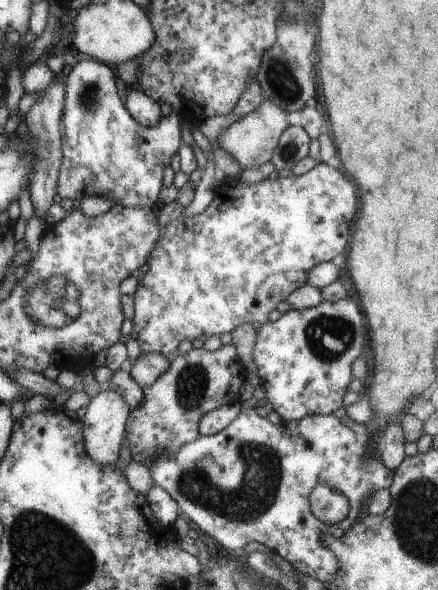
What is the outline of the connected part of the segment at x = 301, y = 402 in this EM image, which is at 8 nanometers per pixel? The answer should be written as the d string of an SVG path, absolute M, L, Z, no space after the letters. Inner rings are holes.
M345 297L335 302L319 301L314 307L306 309L289 309L281 313L277 320L268 321L259 326L255 344L251 351L259 385L263 387L264 397L272 406L283 423L294 422L309 415L329 415L341 408L341 398L351 380L351 362L359 356L365 332L365 318L355 302Z

